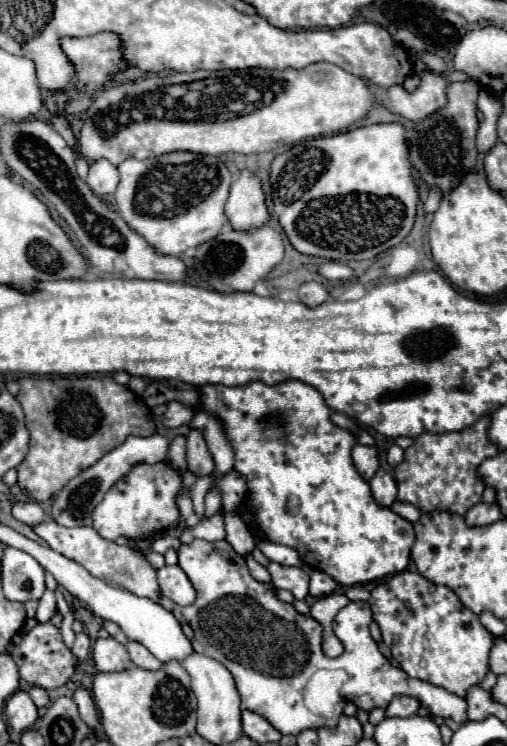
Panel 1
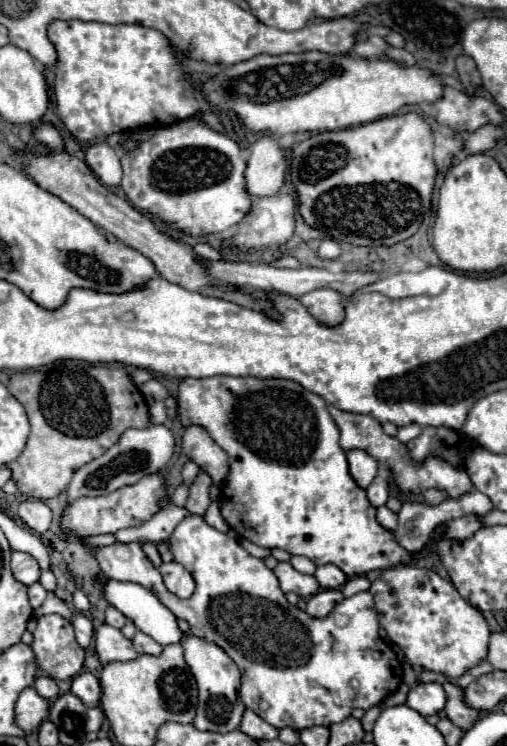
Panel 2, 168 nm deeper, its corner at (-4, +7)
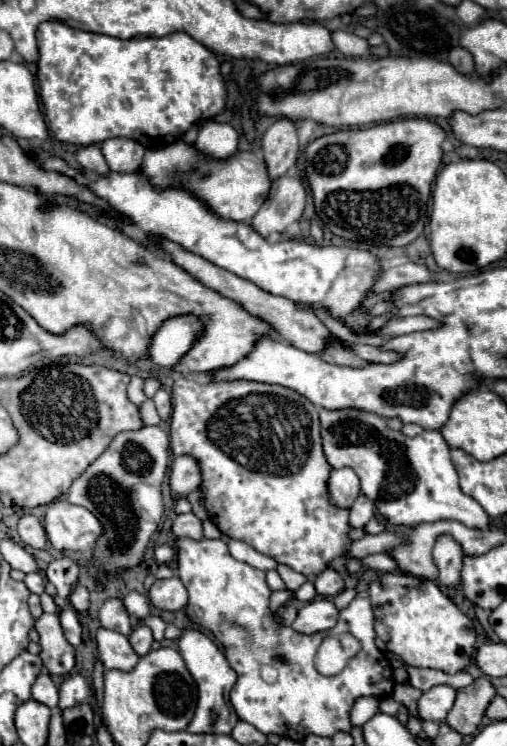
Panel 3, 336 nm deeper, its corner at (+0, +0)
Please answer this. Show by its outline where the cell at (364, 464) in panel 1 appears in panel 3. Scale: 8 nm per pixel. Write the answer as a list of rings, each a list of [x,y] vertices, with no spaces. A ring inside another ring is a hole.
[[[352,469],[332,471],[326,483],[330,503],[342,509],[350,509],[354,499],[360,495],[360,479]]]

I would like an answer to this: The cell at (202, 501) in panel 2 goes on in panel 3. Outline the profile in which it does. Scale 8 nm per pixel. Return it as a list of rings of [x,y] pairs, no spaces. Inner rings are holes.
[[[186,513],[186,515],[178,515],[174,525],[172,525],[172,531],[176,537],[182,537],[182,539],[194,539],[194,541],[200,541],[204,535],[202,535],[202,521],[194,515],[194,513]]]

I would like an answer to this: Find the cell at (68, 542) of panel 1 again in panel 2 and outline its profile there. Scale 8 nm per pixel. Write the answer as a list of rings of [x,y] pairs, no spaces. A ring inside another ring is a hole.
[[[188,516],[188,518],[184,518],[184,520],[176,526],[174,534],[170,536],[170,550],[172,550],[172,554],[174,554],[174,560],[180,562],[180,564],[192,574],[192,578],[196,580],[196,592],[194,592],[190,598],[186,598],[186,600],[180,600],[180,598],[176,598],[174,594],[168,594],[168,590],[166,590],[166,586],[164,586],[164,582],[162,582],[162,578],[160,578],[158,568],[154,568],[154,564],[148,560],[148,556],[144,554],[144,550],[142,550],[142,546],[140,546],[138,542],[130,542],[130,544],[120,544],[120,542],[116,542],[116,544],[110,544],[110,546],[94,546],[94,544],[86,544],[86,542],[84,542],[84,548],[88,548],[88,550],[92,552],[92,556],[96,558],[96,562],[98,562],[98,566],[100,566],[100,570],[102,570],[108,578],[114,578],[114,580],[120,580],[120,582],[136,582],[136,584],[142,584],[144,588],[148,588],[150,592],[154,592],[154,594],[160,598],[160,602],[162,602],[170,612],[174,612],[174,616],[178,616],[178,618],[182,618],[182,620],[186,620],[186,622],[190,624],[190,634],[192,634],[192,636],[198,636],[198,638],[202,638],[202,640],[206,640],[206,642],[218,644],[218,646],[236,662],[236,666],[238,666],[240,672],[242,672],[240,700],[244,702],[244,706],[250,708],[250,710],[254,710],[254,712],[258,712],[258,716],[262,716],[268,724],[274,724],[276,728],[286,728],[286,726],[288,726],[288,728],[294,728],[294,730],[304,730],[304,728],[310,728],[310,726],[330,726],[330,724],[334,724],[334,722],[342,722],[344,718],[348,718],[348,716],[352,714],[352,708],[368,710],[368,708],[380,704],[388,694],[396,692],[396,686],[398,686],[400,680],[402,680],[402,670],[400,670],[400,664],[396,662],[396,654],[392,652],[392,648],[390,648],[390,646],[380,638],[380,634],[378,634],[380,626],[378,626],[378,616],[376,616],[374,600],[372,600],[372,594],[370,594],[370,592],[358,592],[358,594],[354,594],[354,596],[350,596],[350,598],[344,598],[344,600],[338,604],[338,608],[334,608],[334,612],[330,612],[330,616],[324,616],[324,618],[312,618],[310,614],[306,614],[304,610],[298,610],[298,606],[292,606],[292,604],[290,604],[290,612],[288,612],[286,594],[282,592],[282,588],[280,588],[278,578],[274,576],[274,572],[272,572],[270,568],[266,568],[264,562],[262,562],[260,558],[254,558],[252,554],[248,554],[248,552],[238,544],[236,538],[232,538],[232,536],[228,536],[228,534],[222,534],[222,532],[214,530],[214,528],[208,526],[208,524],[204,522],[204,518],[200,518],[200,516]],[[326,672],[334,672],[334,676],[336,676],[336,690],[330,690],[330,688],[326,688],[326,686],[320,684],[320,682],[326,682],[326,676],[328,676],[328,680],[334,680],[334,676],[332,676],[332,674],[326,674]],[[352,678],[356,678],[356,688],[346,686]]]

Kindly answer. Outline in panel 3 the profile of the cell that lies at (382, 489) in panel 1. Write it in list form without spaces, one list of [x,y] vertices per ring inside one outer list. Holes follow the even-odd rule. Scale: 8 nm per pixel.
[[[360,495],[350,507],[350,527],[364,527],[374,517],[374,503],[370,503],[364,495]]]

